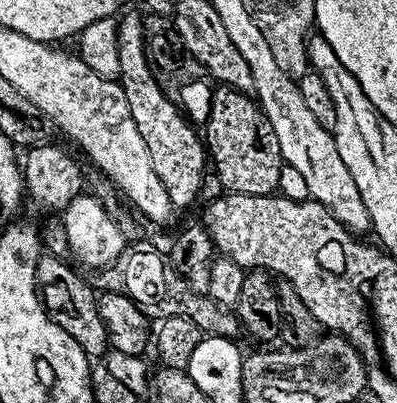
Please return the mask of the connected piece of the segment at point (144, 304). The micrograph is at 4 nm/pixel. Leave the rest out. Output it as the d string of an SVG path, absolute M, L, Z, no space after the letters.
M141 239L129 244L124 252L118 255L118 259L97 268L93 272L96 274L90 277L90 284L100 293L127 293L131 301L149 319L185 317L200 328L201 334L209 337L239 338L242 330L240 319L235 312L210 299L207 293L194 291L194 287L190 287L187 276L179 273L175 264L167 256L164 257L160 257L159 251L148 242L148 239Z

